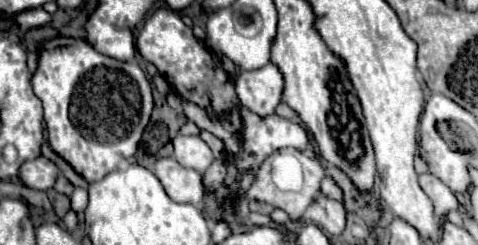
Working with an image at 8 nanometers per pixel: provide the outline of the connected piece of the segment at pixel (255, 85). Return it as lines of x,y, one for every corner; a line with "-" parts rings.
267,63
263,69
241,71
235,91
243,107
259,117
269,117
281,101
283,77
273,63

